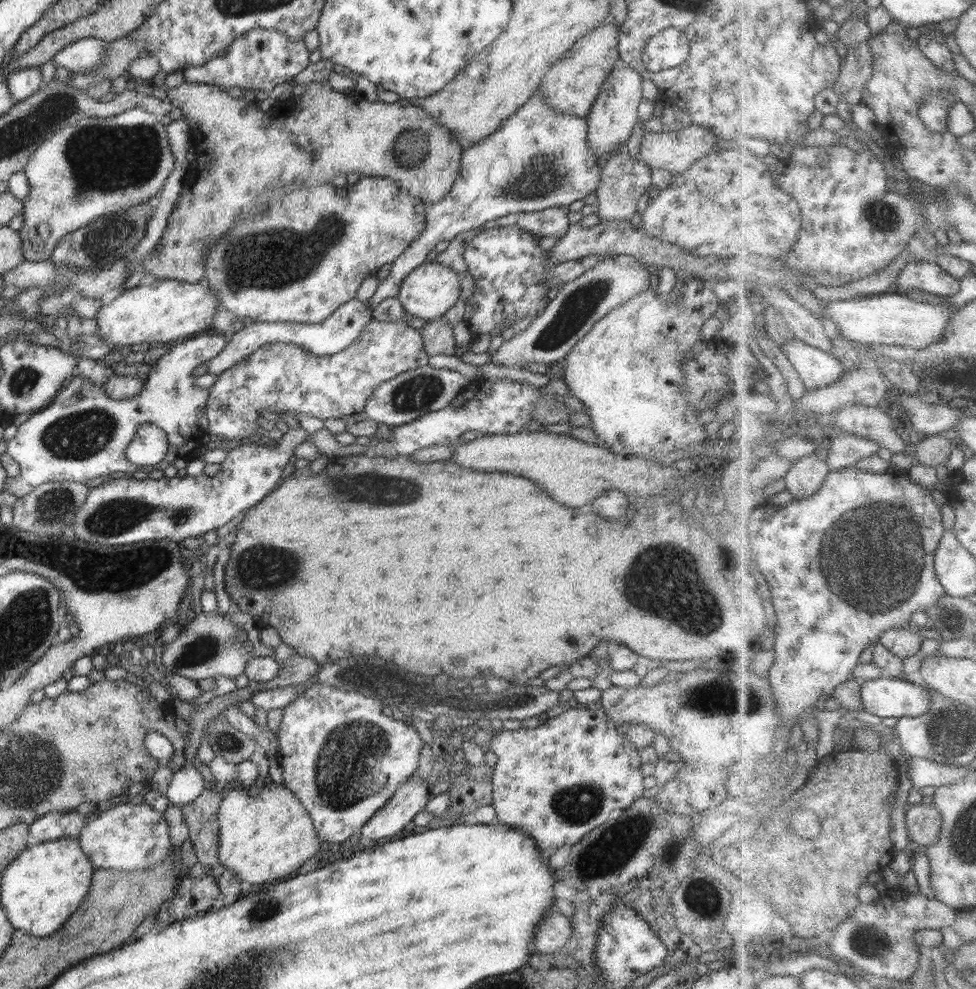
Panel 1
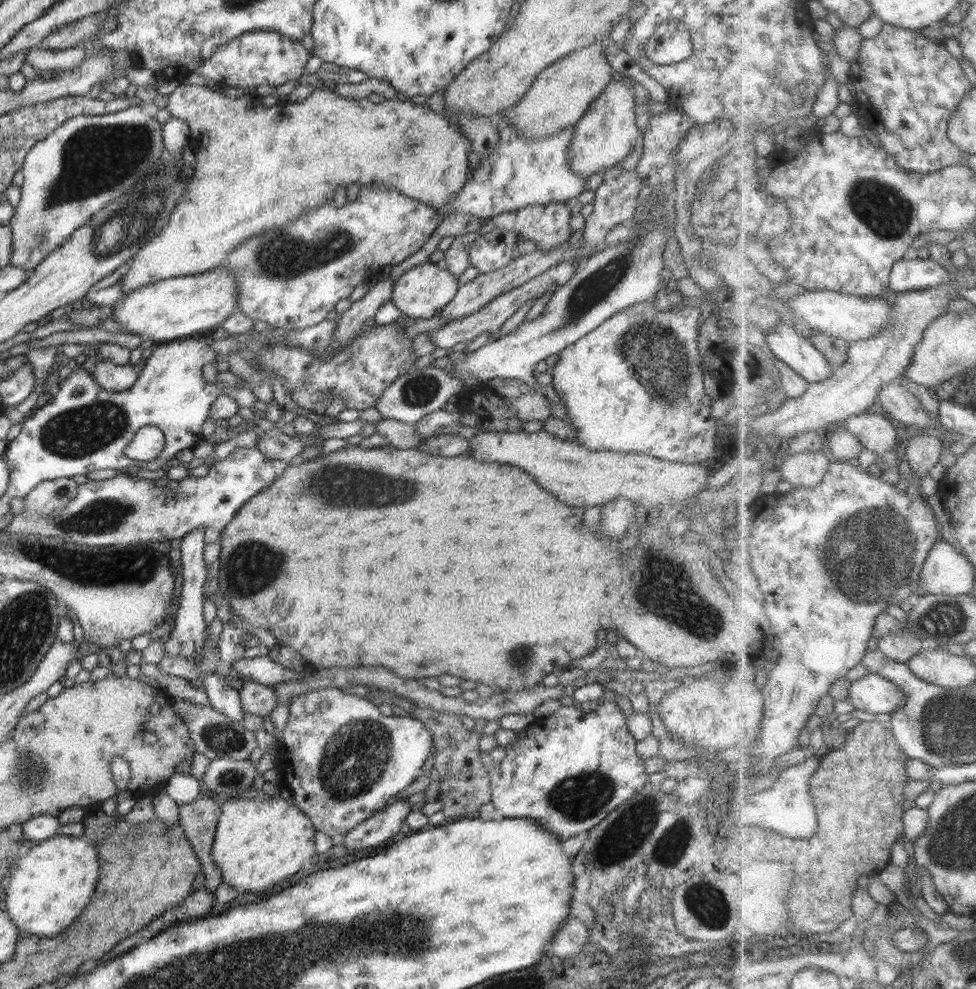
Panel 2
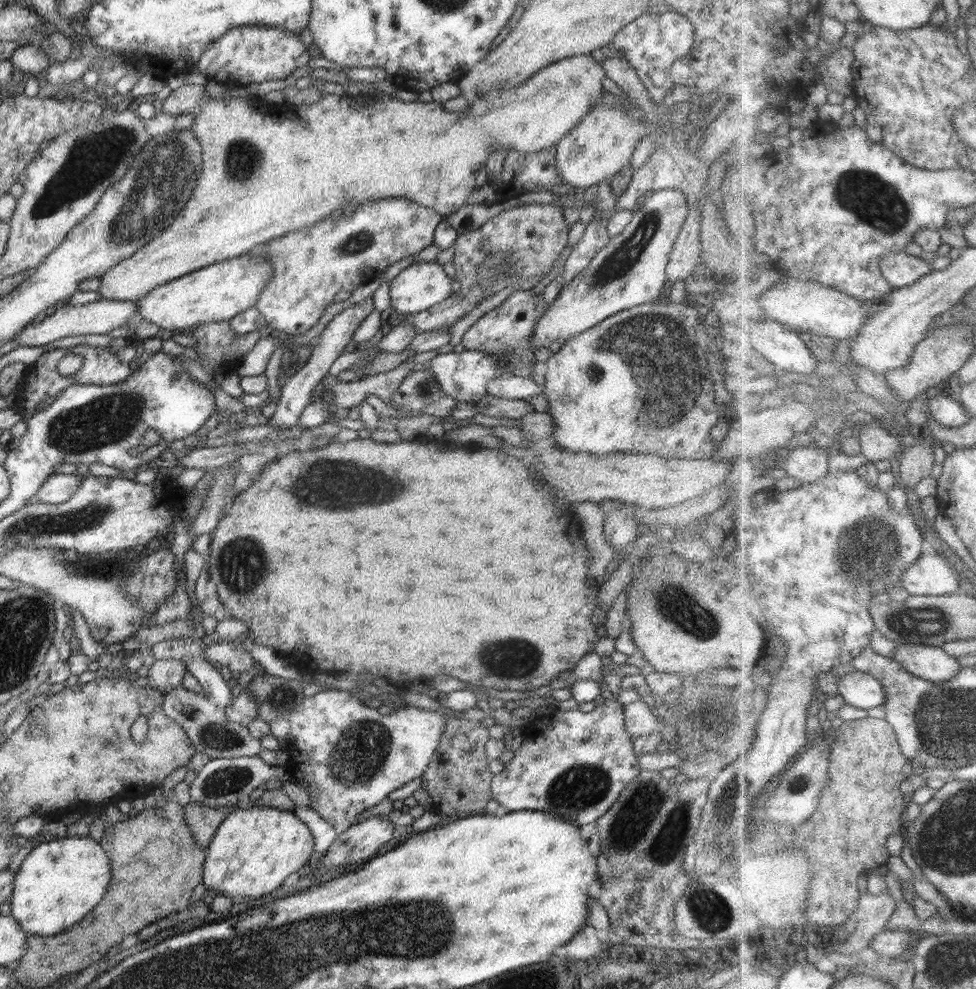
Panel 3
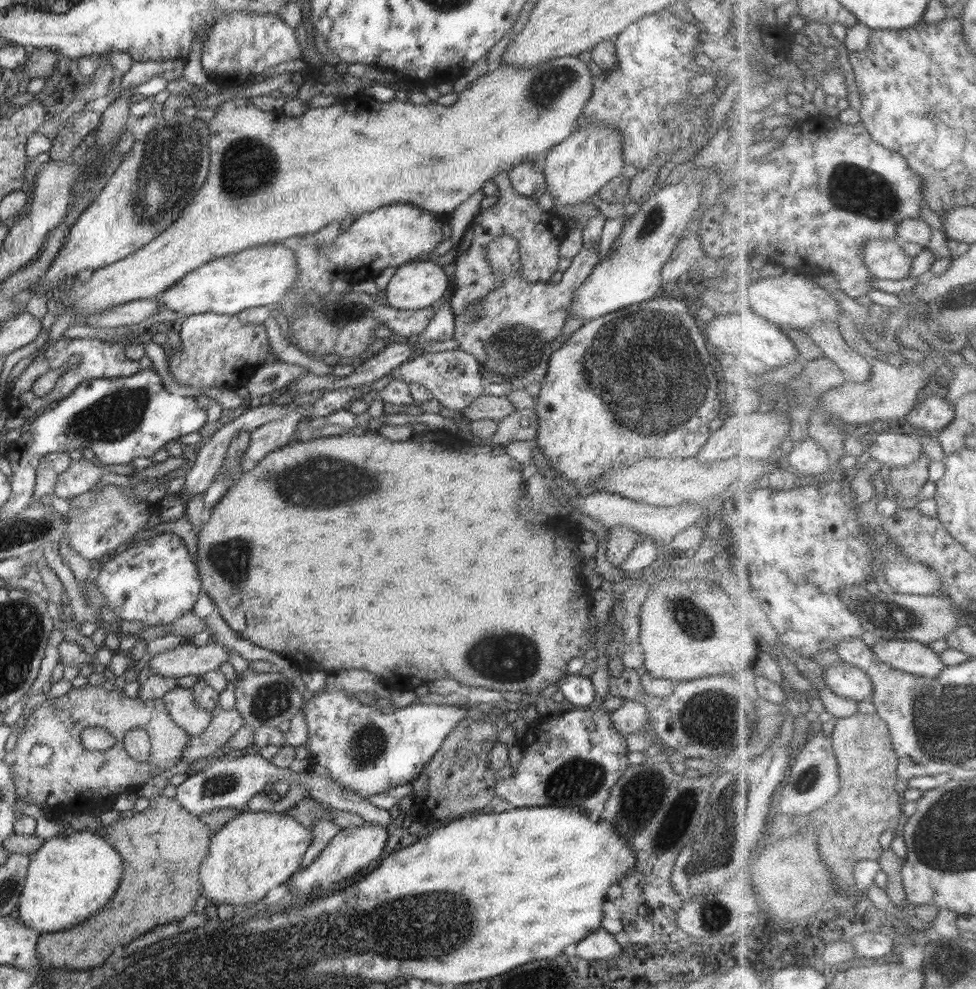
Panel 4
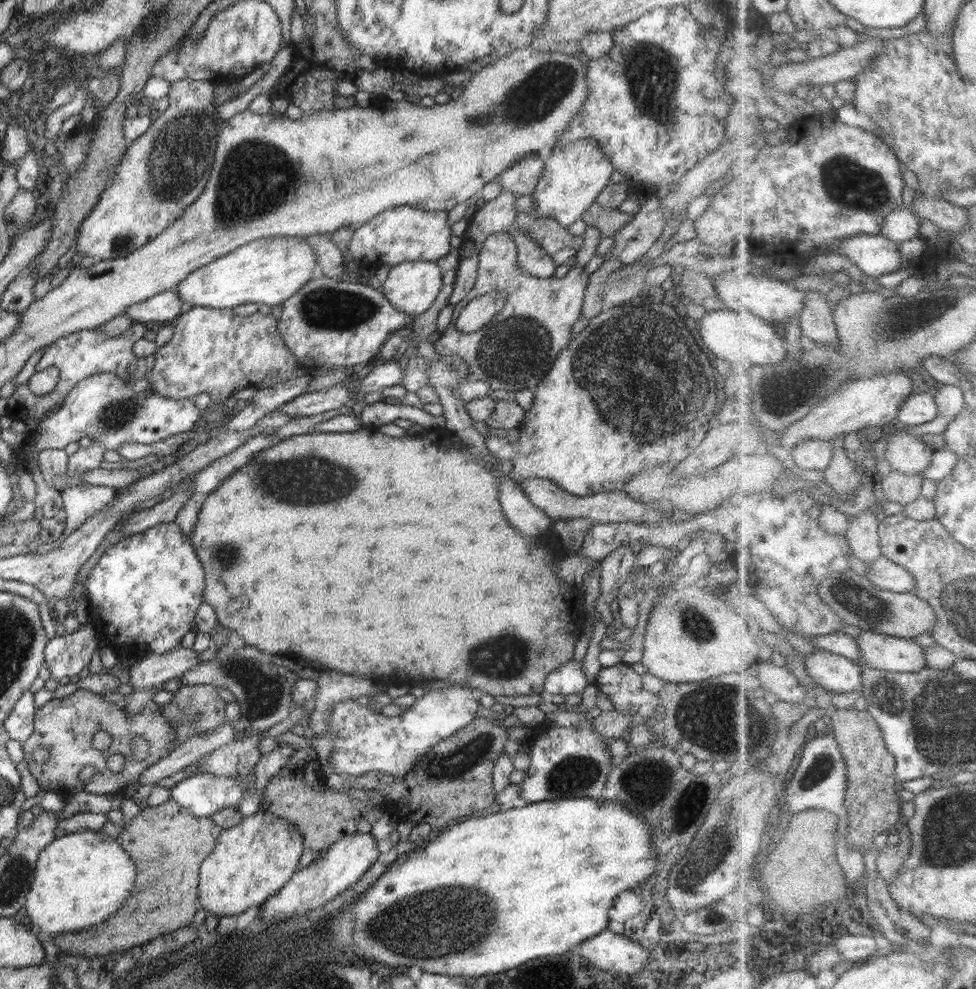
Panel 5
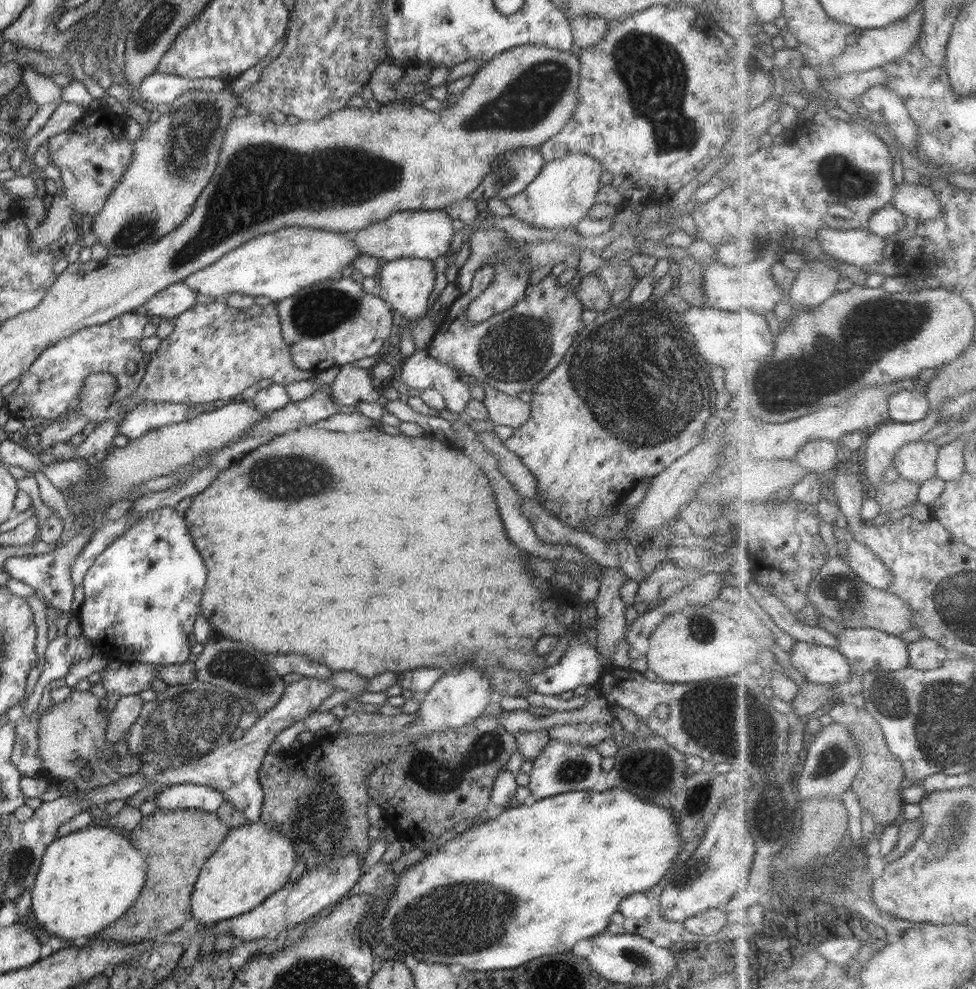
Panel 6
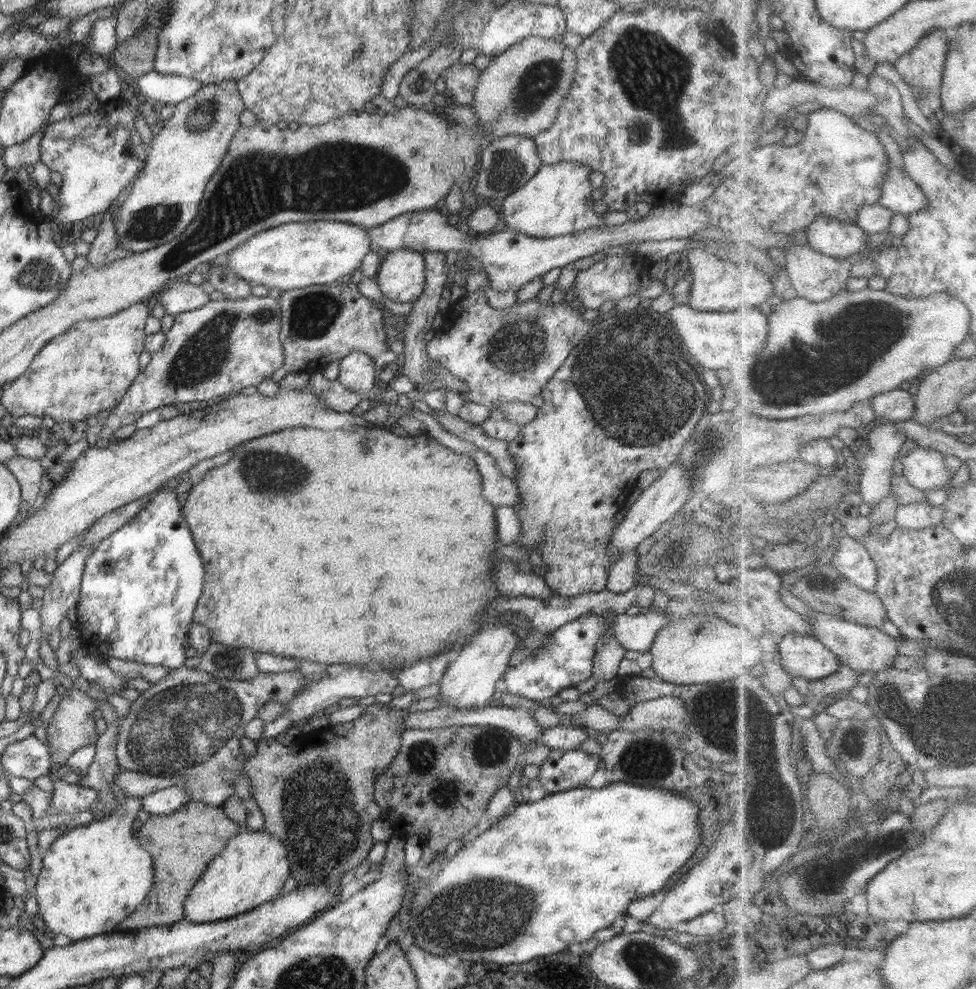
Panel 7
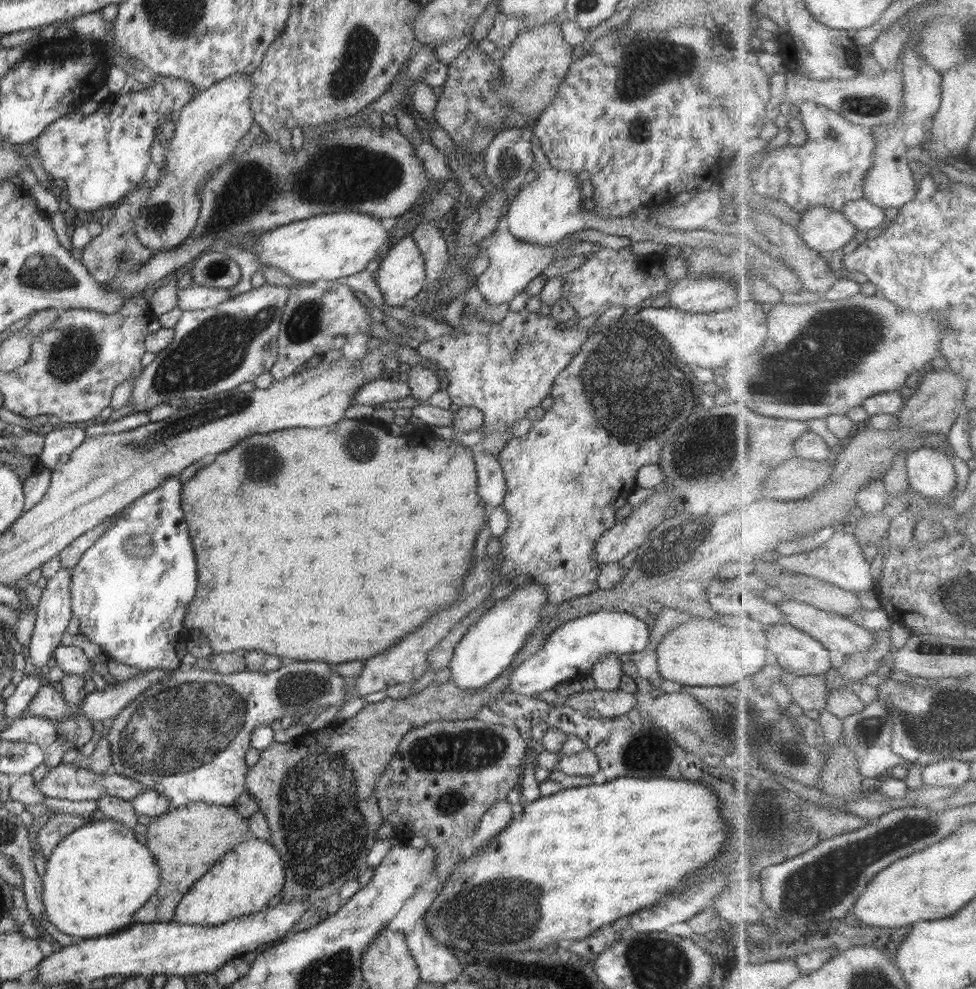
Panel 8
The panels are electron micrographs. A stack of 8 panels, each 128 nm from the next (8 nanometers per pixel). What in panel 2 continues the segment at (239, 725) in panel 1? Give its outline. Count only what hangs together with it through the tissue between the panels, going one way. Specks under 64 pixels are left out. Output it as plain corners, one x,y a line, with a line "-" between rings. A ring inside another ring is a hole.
206,672
200,676
200,681
204,685
204,692
208,695
209,704
224,714
230,720
243,722
244,708
241,707
240,694
238,690
222,684
222,677
215,672

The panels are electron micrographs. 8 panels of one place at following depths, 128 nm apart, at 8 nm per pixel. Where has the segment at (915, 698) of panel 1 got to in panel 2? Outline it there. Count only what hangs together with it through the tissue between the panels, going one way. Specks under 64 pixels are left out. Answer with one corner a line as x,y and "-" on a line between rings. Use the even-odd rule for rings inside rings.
870,673
852,684
850,700
855,707
872,715
896,714
908,701
908,695
896,683

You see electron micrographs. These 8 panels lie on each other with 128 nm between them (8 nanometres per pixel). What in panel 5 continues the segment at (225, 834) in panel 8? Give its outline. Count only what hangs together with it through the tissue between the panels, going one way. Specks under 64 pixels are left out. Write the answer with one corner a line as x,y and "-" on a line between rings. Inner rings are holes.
171,799
158,806
147,806
122,826
118,842
130,854
136,864
138,878
134,892
126,906
118,910
114,918
108,918
80,933
63,933
56,940
62,952
100,956
122,953
132,946
140,946
168,932
176,932
188,926
198,910
198,868
202,861
216,848
218,835
223,828
211,817
194,816

